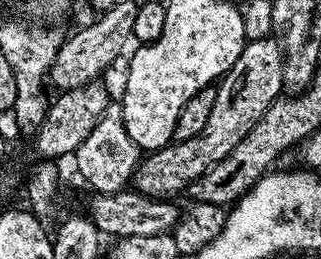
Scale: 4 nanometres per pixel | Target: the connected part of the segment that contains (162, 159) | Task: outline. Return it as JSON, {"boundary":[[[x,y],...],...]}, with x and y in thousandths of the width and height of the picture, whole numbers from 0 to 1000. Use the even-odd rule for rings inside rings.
{"boundary":[[[832,147],[769,162],[754,181],[748,224],[735,224],[729,251],[676,328],[673,409],[660,409],[660,444],[648,456],[626,525],[595,541],[533,548],[511,571],[445,598],[430,622],[430,653],[417,664],[414,737],[470,757],[480,772],[530,772],[551,741],[576,745],[592,714],[607,710],[664,633],[701,610],[729,575],[735,548],[760,548],[760,517],[773,517],[773,502],[785,502],[785,486],[798,486],[798,471],[822,456],[822,425],[835,425],[835,409],[847,409],[847,394],[882,367],[882,301],[879,181],[869,178],[863,151]]]}

